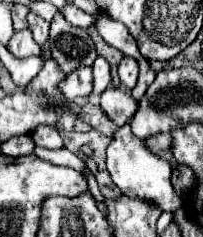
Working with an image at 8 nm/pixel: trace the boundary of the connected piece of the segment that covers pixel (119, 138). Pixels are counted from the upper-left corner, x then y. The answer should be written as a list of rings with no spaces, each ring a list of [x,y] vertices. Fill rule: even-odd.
[[[128,123],[118,127],[118,131],[112,137],[112,143],[108,145],[108,173],[114,185],[128,197],[154,201],[162,211],[176,211],[178,207],[182,207],[182,199],[174,193],[170,183],[170,175],[172,175],[170,163],[166,159],[160,159],[158,155],[152,155],[146,143],[132,135]]]

